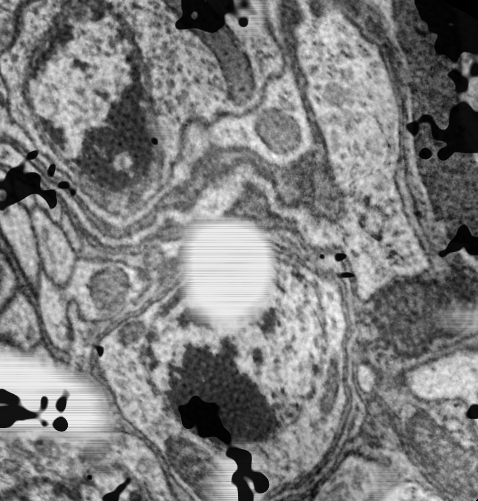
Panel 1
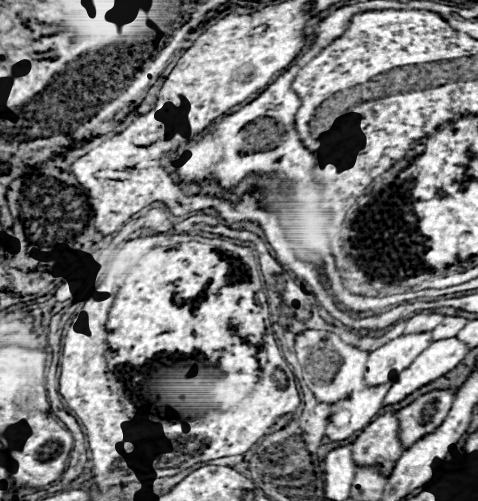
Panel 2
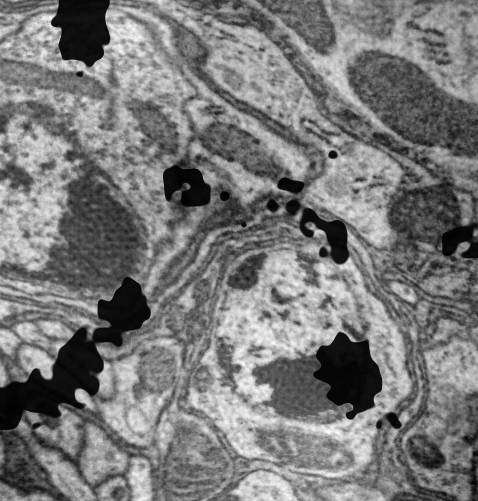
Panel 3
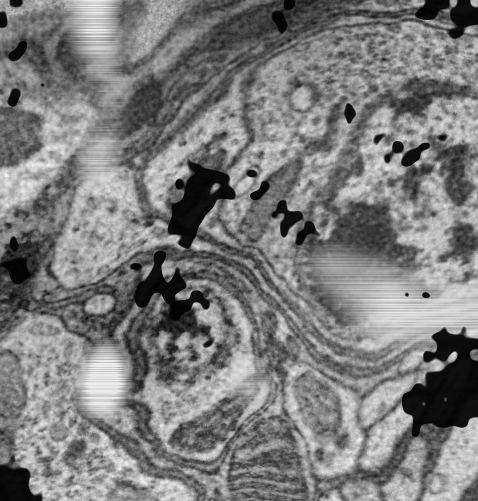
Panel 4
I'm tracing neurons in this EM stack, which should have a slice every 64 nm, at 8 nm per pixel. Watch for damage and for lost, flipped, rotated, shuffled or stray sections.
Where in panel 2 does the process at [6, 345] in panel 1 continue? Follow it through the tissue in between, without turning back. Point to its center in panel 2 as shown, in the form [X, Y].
[369, 485]

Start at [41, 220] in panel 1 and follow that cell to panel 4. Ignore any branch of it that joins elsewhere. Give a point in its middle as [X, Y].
[374, 407]

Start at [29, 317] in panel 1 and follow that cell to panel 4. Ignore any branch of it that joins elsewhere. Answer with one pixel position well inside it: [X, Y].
[365, 493]

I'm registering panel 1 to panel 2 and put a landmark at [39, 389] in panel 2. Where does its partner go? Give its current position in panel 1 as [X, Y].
[329, 476]

